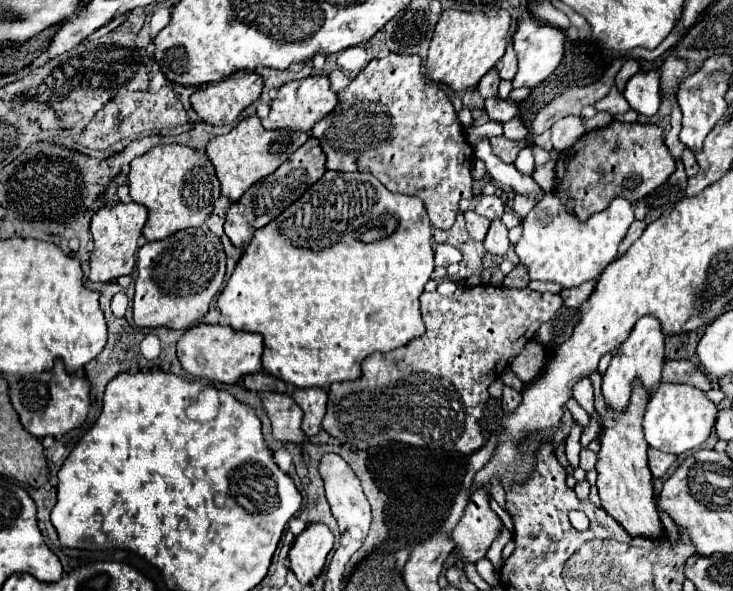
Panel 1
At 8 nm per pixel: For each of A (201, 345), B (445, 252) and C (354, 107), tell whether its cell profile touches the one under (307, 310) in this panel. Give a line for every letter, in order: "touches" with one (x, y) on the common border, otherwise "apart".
A: touches (250, 331)
B: touches (433, 255)
C: touches (388, 189)

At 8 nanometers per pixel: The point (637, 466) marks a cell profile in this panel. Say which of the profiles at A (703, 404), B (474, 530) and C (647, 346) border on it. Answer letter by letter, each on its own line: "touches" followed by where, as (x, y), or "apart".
A: touches (642, 423)
B: apart
C: touches (629, 396)

